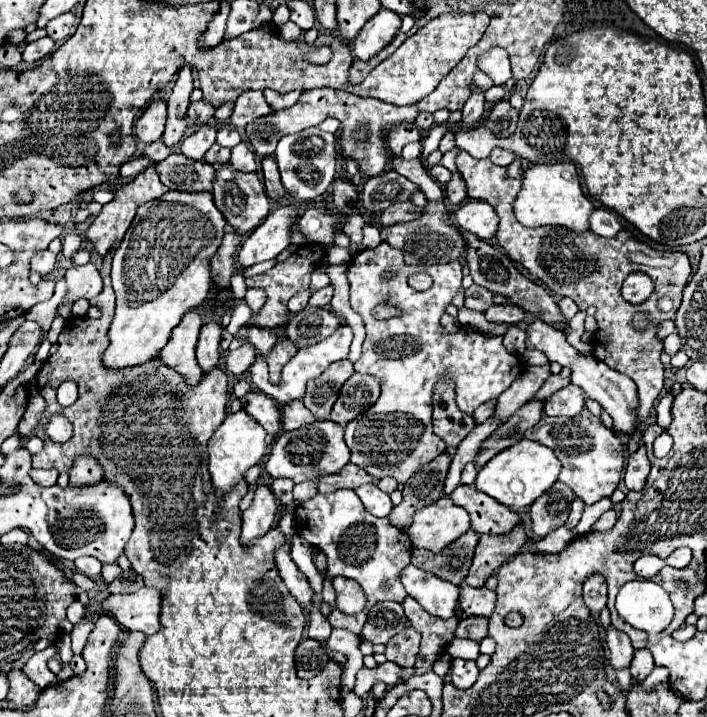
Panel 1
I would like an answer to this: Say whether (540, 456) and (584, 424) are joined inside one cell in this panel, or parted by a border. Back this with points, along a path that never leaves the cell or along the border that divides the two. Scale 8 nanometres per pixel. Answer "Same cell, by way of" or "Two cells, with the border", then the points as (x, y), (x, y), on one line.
Two cells, with the border (524, 438), (542, 443), (555, 452), (557, 459), (562, 463), (562, 471), (558, 480)

